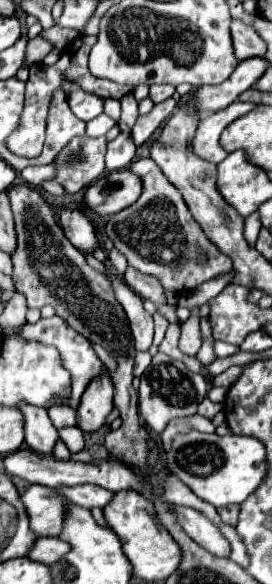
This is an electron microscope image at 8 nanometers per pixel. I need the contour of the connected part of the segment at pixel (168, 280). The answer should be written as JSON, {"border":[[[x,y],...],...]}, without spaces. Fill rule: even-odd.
{"border":[[[137,159],[129,169],[139,175],[143,191],[133,205],[111,215],[105,225],[107,237],[113,241],[115,249],[125,255],[127,263],[143,275],[159,279],[161,285],[173,293],[189,293],[209,279],[229,273],[231,259],[219,255],[219,249],[203,235],[201,227],[191,219],[183,197],[165,179],[159,167],[151,159]],[[201,253],[207,257],[205,263],[201,263]]]}

